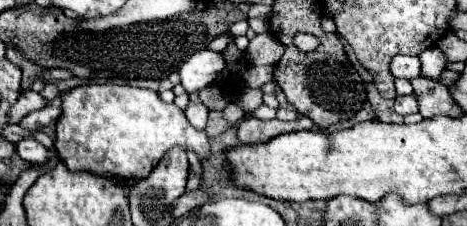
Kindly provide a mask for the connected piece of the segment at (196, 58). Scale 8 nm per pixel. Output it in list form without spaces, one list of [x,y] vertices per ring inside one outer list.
[[[203,49],[197,51],[193,57],[189,57],[181,69],[181,85],[185,87],[185,91],[191,93],[199,93],[201,89],[205,89],[211,81],[211,51]]]

